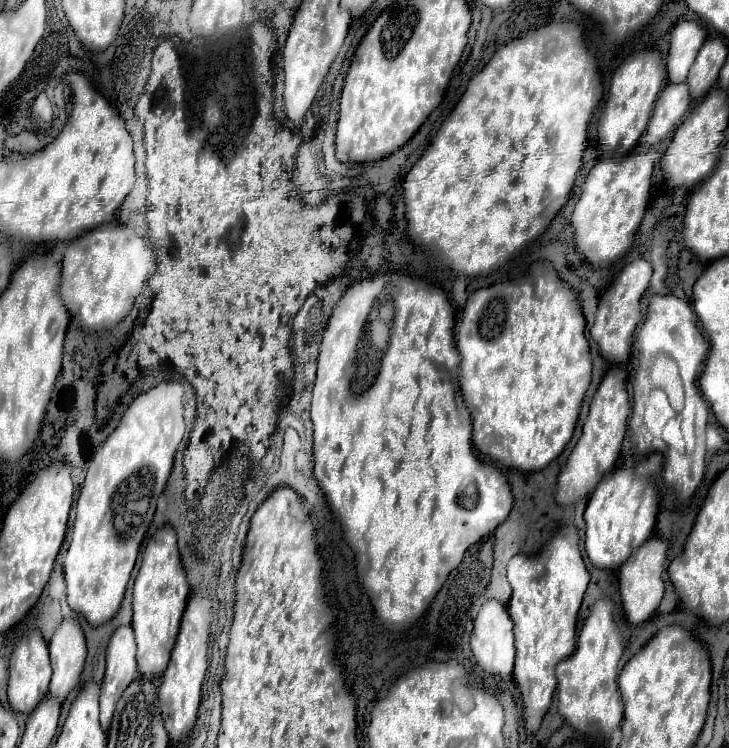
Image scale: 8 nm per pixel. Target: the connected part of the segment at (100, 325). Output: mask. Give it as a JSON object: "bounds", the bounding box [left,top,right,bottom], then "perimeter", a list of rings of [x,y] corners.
{"bounds":[62,224,156,332],"perimeter":[[[104,224],[68,242],[62,260],[62,300],[84,330],[100,332],[122,322],[154,270],[156,254],[132,224]]]}

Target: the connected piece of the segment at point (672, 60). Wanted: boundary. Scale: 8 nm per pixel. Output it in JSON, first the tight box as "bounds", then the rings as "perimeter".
{"bounds":[666,20,706,82],"perimeter":[[[686,20],[674,26],[670,34],[670,52],[668,52],[668,64],[666,64],[670,82],[686,80],[688,70],[694,62],[694,56],[698,54],[704,40],[706,40],[706,32],[694,20]]]}

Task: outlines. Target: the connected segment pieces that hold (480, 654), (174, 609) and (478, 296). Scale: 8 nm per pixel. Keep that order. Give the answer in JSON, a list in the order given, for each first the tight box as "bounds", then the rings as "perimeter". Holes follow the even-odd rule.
[{"bounds":[470,600,514,676],"perimeter":[[[488,600],[482,604],[476,620],[474,620],[474,632],[470,638],[470,648],[472,654],[482,670],[488,674],[498,674],[498,676],[508,676],[512,674],[514,666],[514,622],[510,620],[510,614],[506,606],[498,600]]]},{"bounds":[134,524,190,676],"perimeter":[[[166,524],[154,532],[150,542],[142,554],[142,566],[134,582],[134,636],[138,646],[138,672],[144,676],[160,676],[170,660],[170,652],[174,648],[178,636],[180,618],[186,608],[186,600],[190,594],[190,586],[186,582],[186,574],[180,562],[180,552],[176,546],[176,530]],[[170,640],[170,648],[168,648]]]},{"bounds":[456,261,592,472],"perimeter":[[[548,261],[535,263],[529,272],[520,279],[502,281],[494,283],[488,287],[480,288],[476,292],[470,294],[464,314],[462,314],[462,322],[458,328],[458,340],[456,340],[456,348],[462,356],[460,362],[460,388],[462,388],[462,396],[466,400],[466,406],[472,414],[472,442],[476,446],[476,450],[484,456],[490,456],[494,462],[498,462],[500,466],[506,468],[516,468],[522,472],[536,472],[546,468],[552,460],[558,458],[558,454],[564,450],[564,446],[570,442],[576,422],[578,422],[578,414],[580,414],[580,404],[582,398],[590,386],[590,372],[592,372],[592,360],[590,360],[590,346],[588,340],[584,336],[584,314],[582,314],[582,306],[580,306],[580,296],[576,290],[572,290],[560,276],[558,272],[552,268]]]}]

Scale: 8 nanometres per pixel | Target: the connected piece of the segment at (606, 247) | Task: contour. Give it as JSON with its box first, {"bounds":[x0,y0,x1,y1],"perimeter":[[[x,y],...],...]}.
{"bounds":[572,148,656,264],"perimeter":[[[636,148],[622,158],[600,158],[588,172],[582,194],[572,212],[572,228],[576,236],[576,248],[590,264],[612,264],[630,248],[646,212],[654,162],[656,150]]]}

